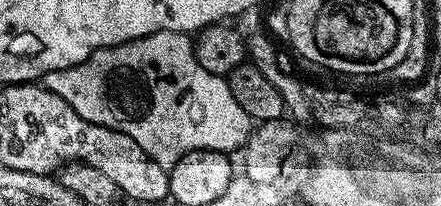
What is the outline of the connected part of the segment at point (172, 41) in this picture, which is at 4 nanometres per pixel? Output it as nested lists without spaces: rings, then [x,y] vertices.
[[[156,30],[145,38],[139,38],[121,46],[112,46],[108,50],[98,50],[95,54],[90,55],[82,64],[71,66],[58,72],[50,72],[42,79],[42,85],[45,89],[58,95],[78,116],[82,116],[86,121],[93,122],[99,126],[105,126],[111,130],[117,130],[133,138],[159,166],[165,168],[171,168],[178,159],[186,156],[192,150],[223,150],[225,152],[233,152],[232,150],[238,149],[239,146],[240,149],[247,147],[249,137],[254,130],[252,119],[246,116],[246,112],[242,112],[242,107],[239,106],[238,100],[234,100],[234,92],[230,92],[227,81],[219,74],[206,72],[206,68],[202,68],[202,64],[198,64],[193,39],[187,34],[175,34],[165,30]]]

